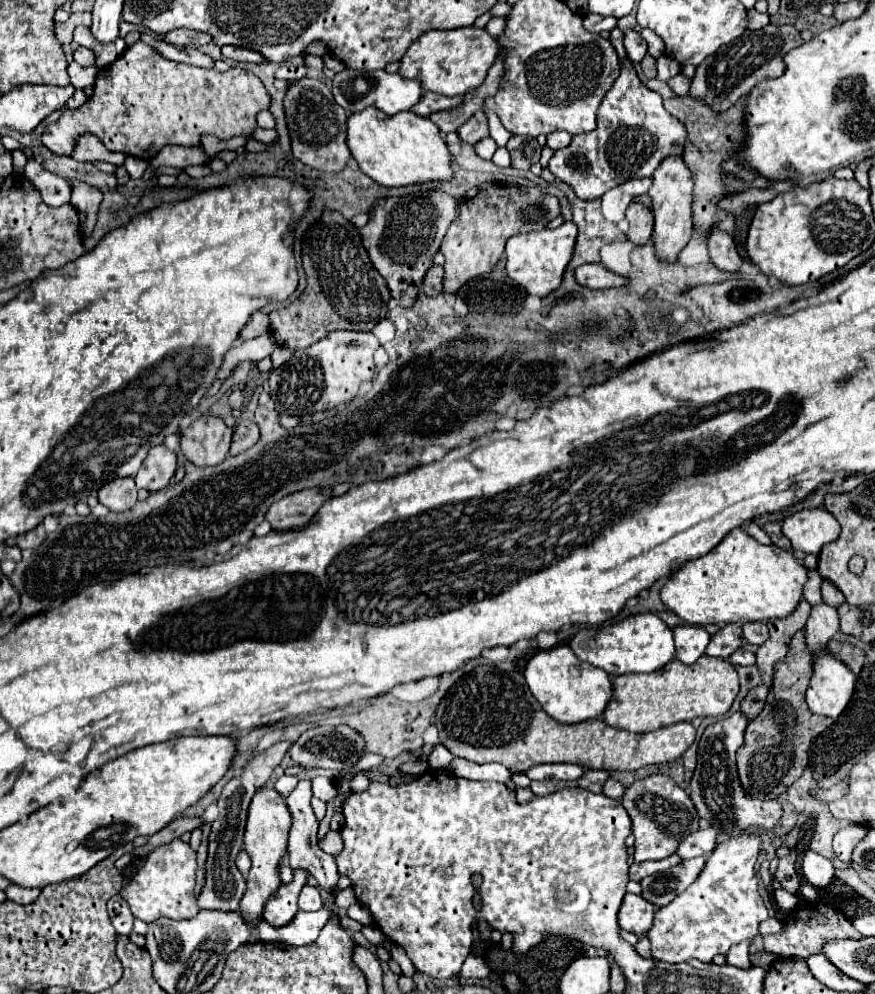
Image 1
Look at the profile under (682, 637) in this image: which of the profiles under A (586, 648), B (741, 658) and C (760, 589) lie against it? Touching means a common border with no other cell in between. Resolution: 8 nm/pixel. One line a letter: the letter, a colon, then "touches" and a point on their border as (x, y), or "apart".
A: touches (674, 643)
B: apart
C: touches (693, 624)

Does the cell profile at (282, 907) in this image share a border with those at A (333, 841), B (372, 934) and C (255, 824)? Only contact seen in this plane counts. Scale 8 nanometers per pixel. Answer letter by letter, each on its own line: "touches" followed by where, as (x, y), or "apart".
A: apart
B: apart
C: touches (269, 897)

